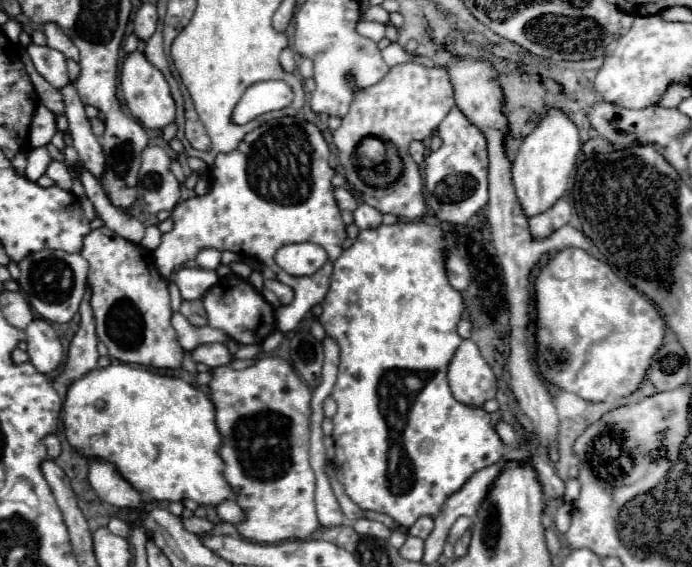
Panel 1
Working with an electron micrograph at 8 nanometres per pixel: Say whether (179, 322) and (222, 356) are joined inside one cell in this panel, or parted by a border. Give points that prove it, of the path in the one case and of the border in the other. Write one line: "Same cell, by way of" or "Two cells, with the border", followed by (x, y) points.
Two cells, with the border (190, 352), (194, 351), (199, 345), (211, 343), (226, 344)

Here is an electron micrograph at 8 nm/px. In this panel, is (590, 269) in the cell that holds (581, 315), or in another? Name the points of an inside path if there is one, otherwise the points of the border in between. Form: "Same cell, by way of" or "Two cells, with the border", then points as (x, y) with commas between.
Same cell, by way of (579, 301), (577, 282)

